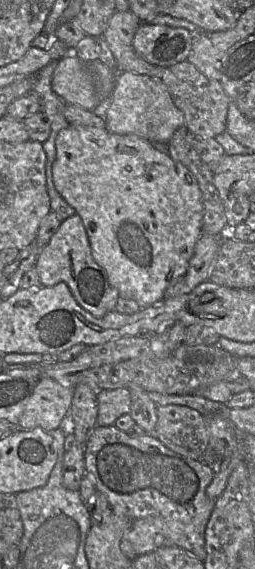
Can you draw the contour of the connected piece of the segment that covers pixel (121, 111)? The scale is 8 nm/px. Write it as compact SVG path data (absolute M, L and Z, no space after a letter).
M133 72L119 73L112 92L112 103L103 118L106 129L118 135L136 135L149 142L167 143L174 132L184 126L184 114L174 104L166 85L158 78L140 75Z

